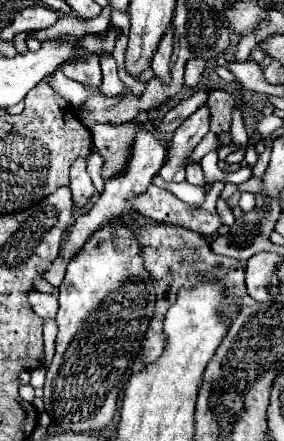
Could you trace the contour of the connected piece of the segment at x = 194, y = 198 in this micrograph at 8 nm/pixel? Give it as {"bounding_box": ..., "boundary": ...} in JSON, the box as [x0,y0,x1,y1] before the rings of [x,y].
{"bounding_box":[153,175,207,207],"boundary":[[[155,175],[153,183],[157,187],[167,189],[169,193],[173,193],[177,199],[181,199],[183,203],[187,203],[191,207],[199,207],[205,201],[205,195],[207,195],[203,186],[189,185],[187,181],[183,181],[183,183],[165,183],[161,179],[161,175]]]}

